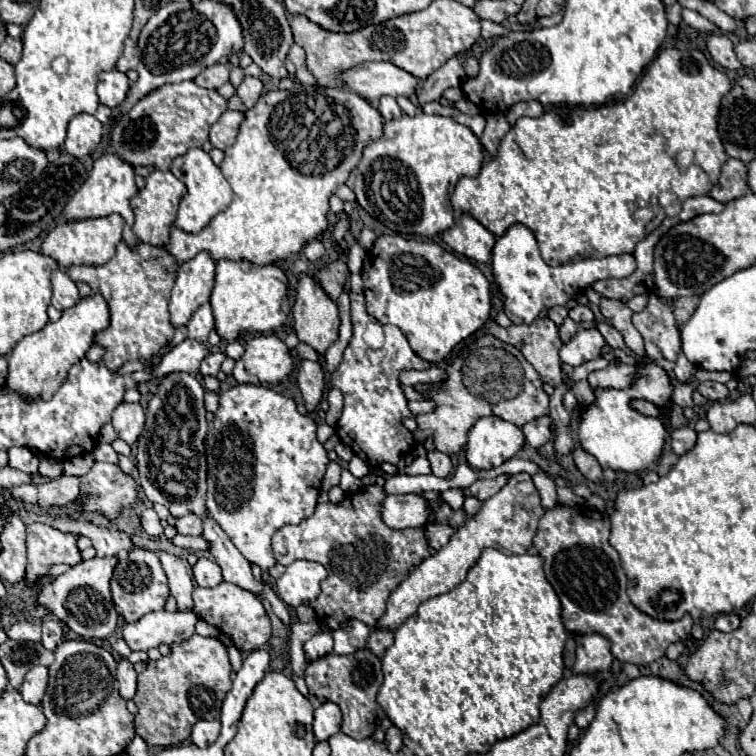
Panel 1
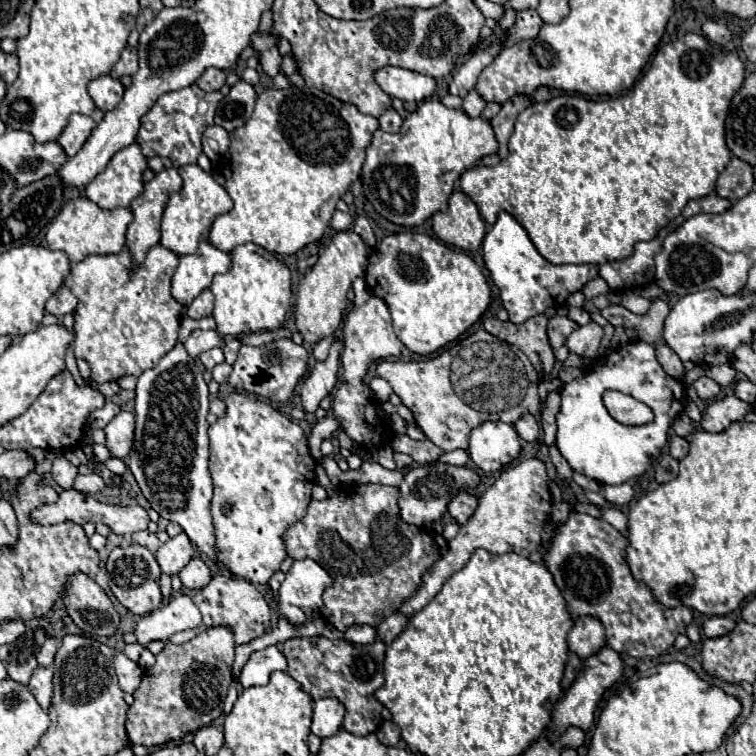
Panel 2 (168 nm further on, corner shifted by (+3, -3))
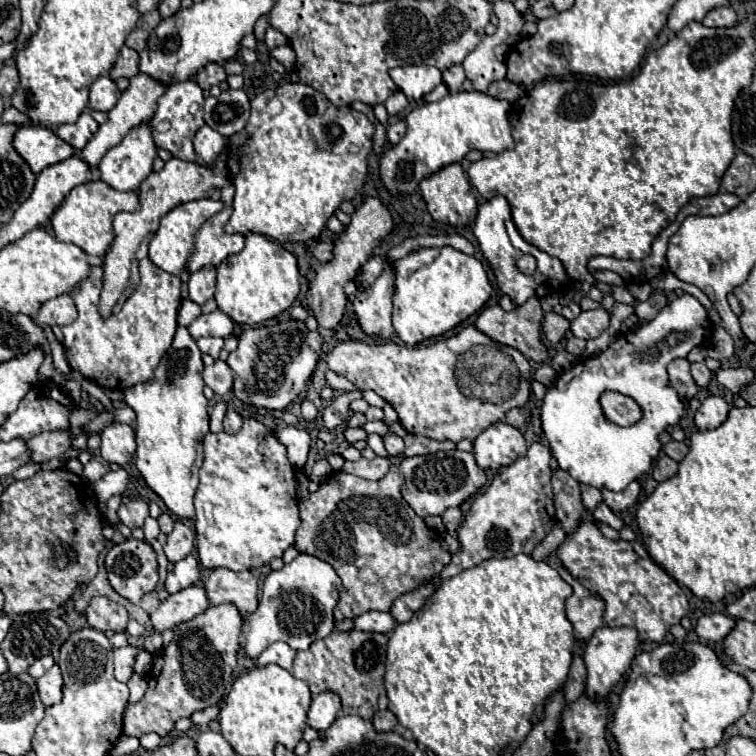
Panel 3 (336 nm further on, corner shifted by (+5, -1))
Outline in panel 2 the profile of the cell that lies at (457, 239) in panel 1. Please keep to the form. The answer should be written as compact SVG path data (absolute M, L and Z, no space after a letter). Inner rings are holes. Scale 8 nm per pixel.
M453 189L445 211L431 215L435 235L457 249L477 251L487 233L487 223L477 205L459 189Z

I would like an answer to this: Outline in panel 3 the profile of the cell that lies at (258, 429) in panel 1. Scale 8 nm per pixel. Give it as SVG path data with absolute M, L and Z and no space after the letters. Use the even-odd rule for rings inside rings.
M245 417L243 427L233 435L225 431L207 433L203 439L203 455L199 489L195 493L195 531L201 565L207 569L225 567L231 571L245 571L269 565L271 559L283 557L283 551L295 541L301 517L297 509L295 467L287 459L287 447L277 439L275 429L255 417Z

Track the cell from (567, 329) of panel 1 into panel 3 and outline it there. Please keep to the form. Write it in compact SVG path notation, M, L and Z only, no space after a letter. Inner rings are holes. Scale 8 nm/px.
M547 313L543 319L543 333L551 343L559 343L569 331L569 321L563 315L557 313Z

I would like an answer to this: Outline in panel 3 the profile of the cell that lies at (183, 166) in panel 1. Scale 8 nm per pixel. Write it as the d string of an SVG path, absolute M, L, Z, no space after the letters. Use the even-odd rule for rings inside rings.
M195 199L189 203L181 203L175 209L171 209L167 215L161 217L161 225L157 229L157 233L151 239L151 247L149 247L149 259L161 267L167 273L179 275L183 271L183 265L187 261L187 255L193 251L193 237L197 233L197 229L215 213L219 213L223 209L221 201L213 201L213 199Z

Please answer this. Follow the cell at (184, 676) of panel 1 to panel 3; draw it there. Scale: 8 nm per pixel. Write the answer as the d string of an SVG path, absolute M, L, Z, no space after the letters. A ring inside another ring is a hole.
M215 605L197 615L189 623L175 629L173 641L153 659L147 675L147 691L139 703L129 703L123 713L123 733L141 737L145 733L169 735L181 717L215 705L233 685L233 669L237 667L237 649L243 617L235 605Z

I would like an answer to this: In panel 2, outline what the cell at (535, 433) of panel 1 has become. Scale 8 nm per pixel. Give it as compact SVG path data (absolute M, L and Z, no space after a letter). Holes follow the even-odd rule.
M525 413L519 417L519 421L513 425L515 431L525 439L525 441L537 441L539 433L541 433L541 427L539 427L539 421L537 417Z

